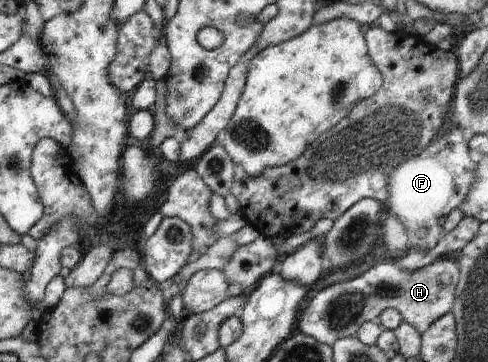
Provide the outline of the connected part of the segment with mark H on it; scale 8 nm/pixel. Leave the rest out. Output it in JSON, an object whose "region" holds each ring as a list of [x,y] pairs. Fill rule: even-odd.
{"region":[[[442,258],[416,272],[408,272],[398,268],[394,261],[384,261],[384,263],[378,263],[370,268],[360,277],[334,283],[319,291],[310,300],[308,307],[300,312],[297,328],[300,328],[302,333],[315,338],[318,342],[332,346],[341,338],[356,337],[358,329],[365,322],[376,320],[386,309],[396,309],[402,315],[403,321],[412,324],[422,336],[433,322],[451,312],[458,281],[459,268],[456,260]]]}

